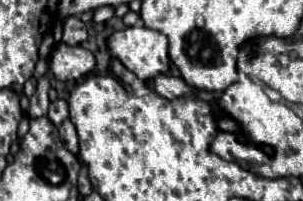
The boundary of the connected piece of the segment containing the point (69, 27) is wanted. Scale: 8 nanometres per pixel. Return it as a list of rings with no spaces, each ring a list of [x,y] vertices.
[[[68,17],[62,27],[62,41],[68,45],[80,45],[86,39],[86,25],[78,17]]]

